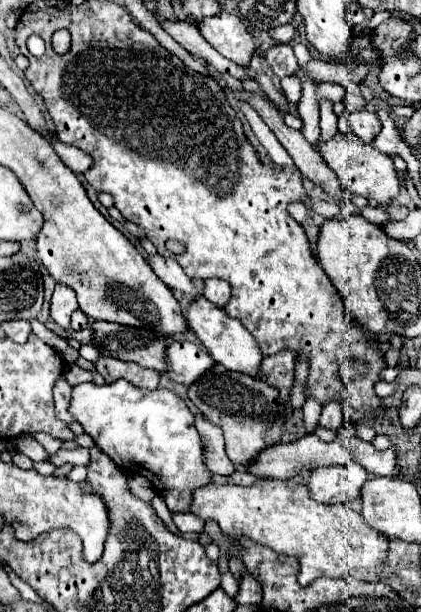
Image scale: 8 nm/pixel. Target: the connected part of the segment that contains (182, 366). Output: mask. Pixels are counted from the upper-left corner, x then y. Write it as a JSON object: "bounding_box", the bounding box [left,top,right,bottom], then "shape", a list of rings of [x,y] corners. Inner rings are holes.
{"bounding_box":[167,341,213,385],"shape":[[[171,341],[167,349],[167,375],[183,385],[193,385],[209,367],[213,367],[213,359],[205,349],[197,347],[191,341]]]}

